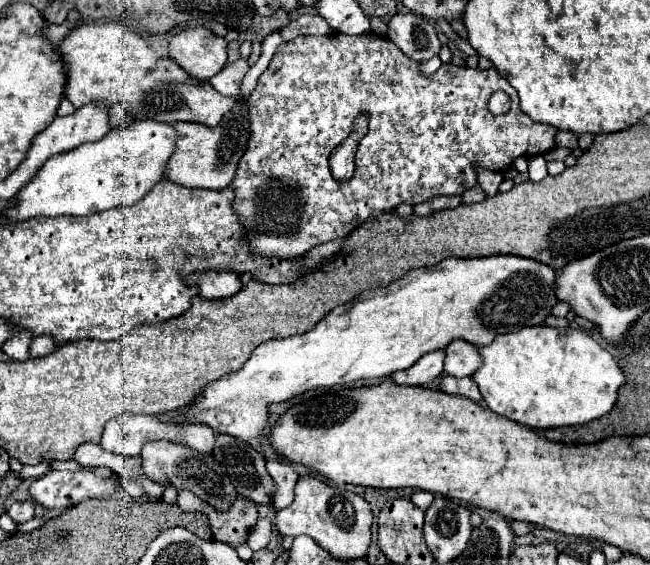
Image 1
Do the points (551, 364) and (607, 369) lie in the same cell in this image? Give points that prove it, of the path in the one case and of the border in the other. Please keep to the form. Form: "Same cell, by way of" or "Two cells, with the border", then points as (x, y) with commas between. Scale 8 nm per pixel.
Same cell, by way of (553, 369)

